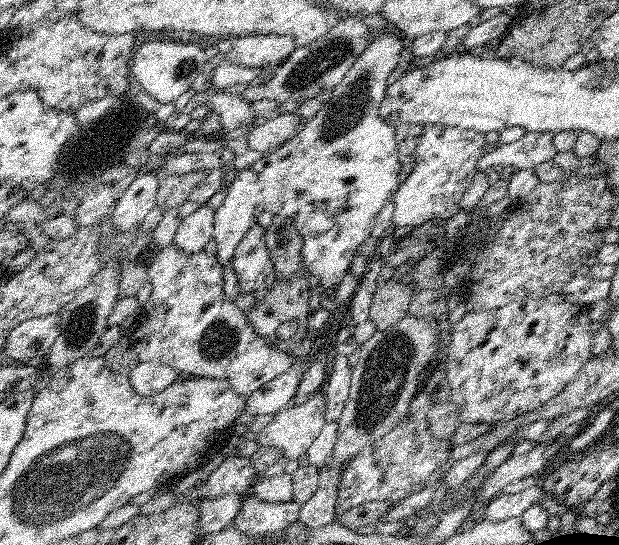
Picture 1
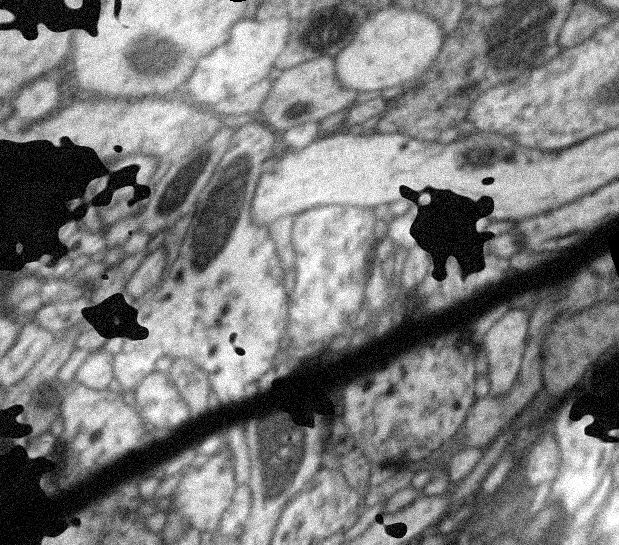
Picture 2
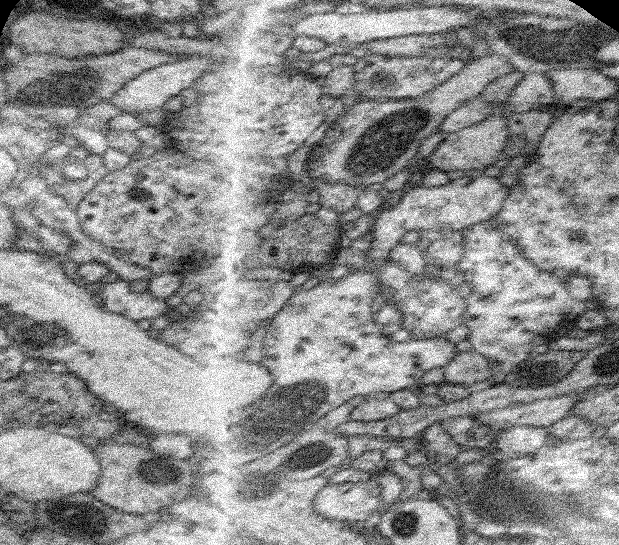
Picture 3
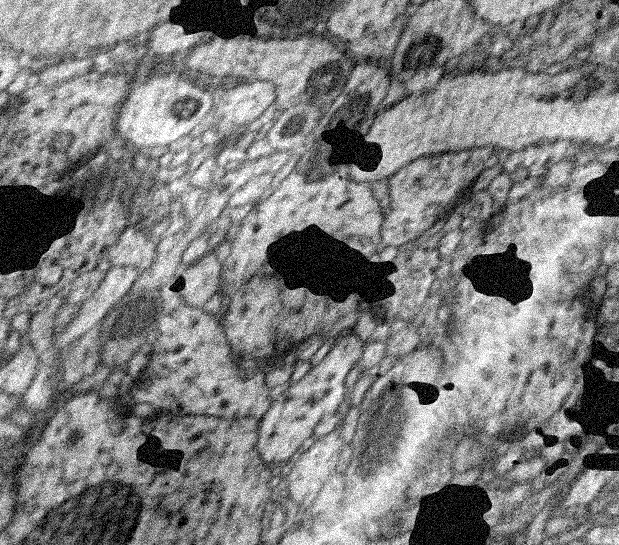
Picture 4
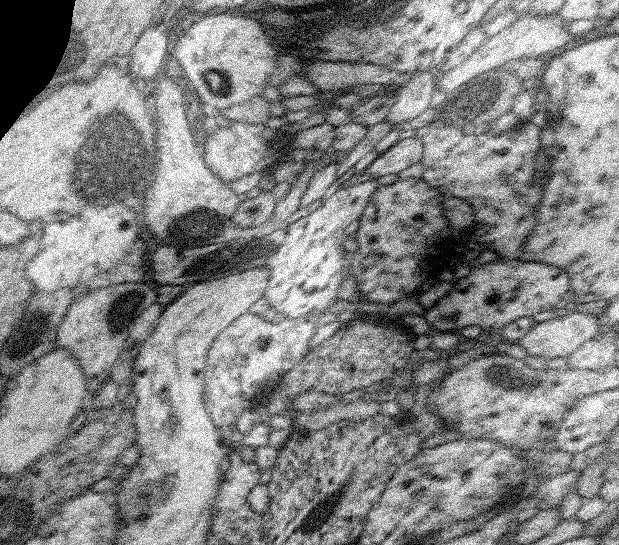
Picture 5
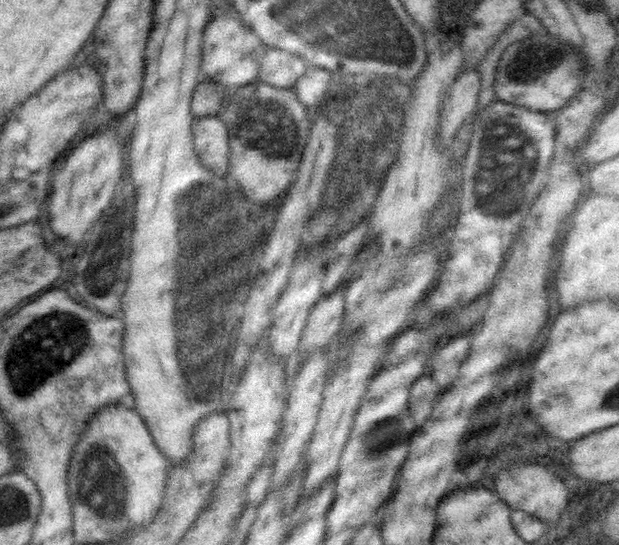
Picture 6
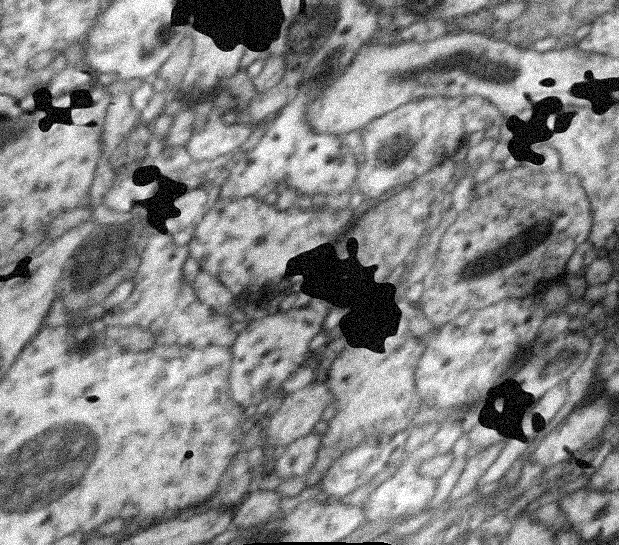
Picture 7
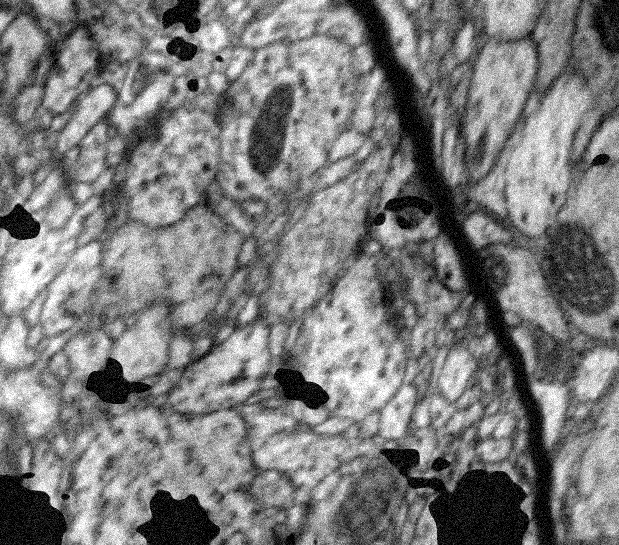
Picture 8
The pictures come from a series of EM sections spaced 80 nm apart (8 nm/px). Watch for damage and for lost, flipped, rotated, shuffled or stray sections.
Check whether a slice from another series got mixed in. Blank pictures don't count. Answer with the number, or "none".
6

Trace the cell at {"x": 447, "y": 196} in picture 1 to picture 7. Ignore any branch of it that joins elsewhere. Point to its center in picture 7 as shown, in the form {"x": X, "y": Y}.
{"x": 399, "y": 148}

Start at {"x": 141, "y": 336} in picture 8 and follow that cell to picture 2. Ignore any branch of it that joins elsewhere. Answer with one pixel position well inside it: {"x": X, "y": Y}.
{"x": 203, "y": 500}

